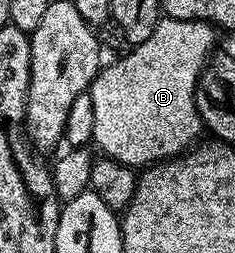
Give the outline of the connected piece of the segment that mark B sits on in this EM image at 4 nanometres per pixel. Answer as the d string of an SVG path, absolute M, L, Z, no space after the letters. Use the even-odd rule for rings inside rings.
M162 17L155 28L155 32L151 32L151 36L147 36L147 40L143 40L137 46L132 47L132 49L128 51L130 54L127 55L126 58L121 59L115 63L114 66L107 67L108 65L106 65L104 69L98 73L97 77L93 79L92 86L88 89L89 94L94 100L95 112L92 139L96 143L99 142L101 144L102 148L105 149L102 151L104 151L106 155L113 157L117 162L121 162L125 166L141 168L150 160L168 160L178 155L181 151L184 151L186 147L190 145L188 142L203 128L201 115L197 112L197 102L193 99L193 94L197 91L197 77L210 53L209 48L213 44L213 33L215 33L214 27L208 22L184 22L178 18Z

